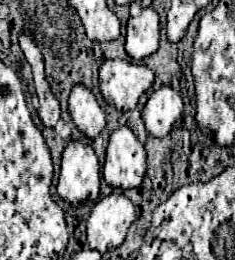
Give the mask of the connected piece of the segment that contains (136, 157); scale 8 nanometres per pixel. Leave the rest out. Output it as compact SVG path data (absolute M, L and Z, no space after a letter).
M124 125L112 131L106 161L102 169L104 181L114 189L140 187L146 175L146 149L136 135Z

